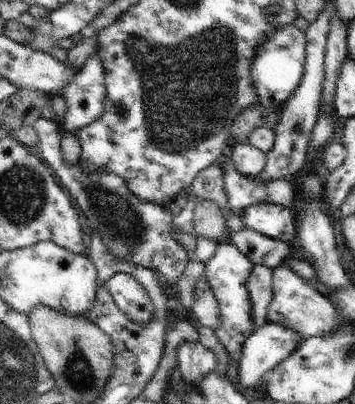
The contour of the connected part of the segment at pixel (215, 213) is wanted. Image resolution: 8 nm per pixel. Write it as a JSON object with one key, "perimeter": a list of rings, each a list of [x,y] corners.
{"perimeter":[[[201,200],[194,207],[194,233],[214,240],[223,239],[228,233],[225,217],[215,201]]]}

